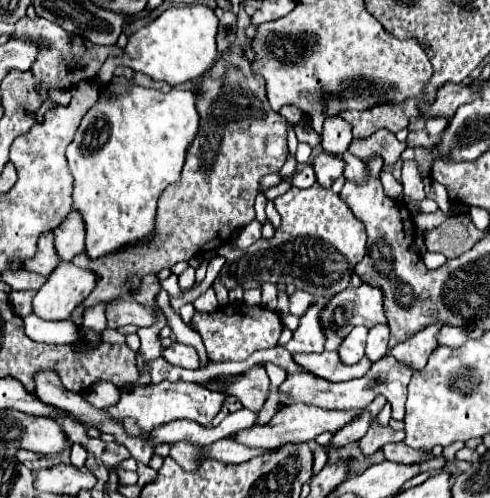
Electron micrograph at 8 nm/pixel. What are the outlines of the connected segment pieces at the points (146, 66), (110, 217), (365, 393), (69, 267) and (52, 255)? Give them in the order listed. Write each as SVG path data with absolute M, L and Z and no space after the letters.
M202 4L172 6L164 10L154 22L138 28L128 36L124 54L114 56L118 66L128 66L134 72L148 74L152 80L166 84L184 84L200 78L216 60L216 28L218 18L214 10Z
M116 78L116 84L106 90L108 96L100 96L98 102L86 112L76 138L68 146L68 166L74 176L74 210L82 214L86 226L86 250L92 260L110 252L118 252L126 246L148 242L154 236L156 202L166 186L180 178L184 156L198 132L196 94L184 88L172 88L170 92L142 88L130 84L126 78Z
M384 356L382 360L378 360L376 364L372 364L372 368L356 380L348 380L348 382L326 382L320 380L312 374L289 374L283 382L283 386L278 388L280 398L278 404L282 406L292 406L294 402L302 402L302 404L310 404L310 406L318 406L318 408L330 408L330 410L344 410L344 408L366 408L376 396L384 396L390 406L392 406L392 418L394 420L402 420L404 418L404 404L406 404L406 386L412 378L412 368L396 362L392 356Z
M60 262L46 284L36 292L32 312L42 320L68 320L72 310L94 290L94 286L94 274L70 262Z
M46 232L46 234L42 234L42 238L38 238L38 250L36 250L34 258L28 258L22 268L48 276L58 266L58 262L60 262L60 258L54 250L54 234Z

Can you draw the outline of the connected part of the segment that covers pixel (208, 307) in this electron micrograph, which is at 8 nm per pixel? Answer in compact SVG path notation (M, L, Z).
M210 288L210 290L206 290L196 302L194 302L194 308L198 310L198 312L216 312L218 310L218 300L216 300L216 294L214 294L214 290Z

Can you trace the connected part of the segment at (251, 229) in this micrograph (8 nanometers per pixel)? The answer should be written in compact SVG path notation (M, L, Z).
M252 220L248 226L242 228L240 236L238 236L232 244L238 246L238 248L248 248L248 246L252 246L256 240L260 240L260 232L262 232L262 224L260 224L258 220Z

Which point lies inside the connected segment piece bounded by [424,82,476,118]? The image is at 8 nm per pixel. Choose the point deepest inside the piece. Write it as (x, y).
(451, 96)

